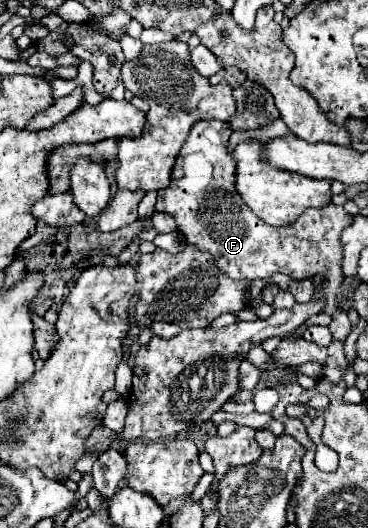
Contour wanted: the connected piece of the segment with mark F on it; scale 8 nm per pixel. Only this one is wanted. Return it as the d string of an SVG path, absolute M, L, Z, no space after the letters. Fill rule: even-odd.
M198 121L190 129L172 167L170 187L160 189L158 193L156 211L172 215L184 241L210 253L216 267L220 267L220 273L234 281L270 279L274 273L284 273L290 279L300 281L310 279L316 273L326 273L326 283L322 287L326 295L324 311L334 317L330 323L332 337L344 343L352 331L352 323L348 315L338 309L338 293L344 279L340 269L340 233L352 225L352 215L348 215L344 207L330 203L324 209L308 209L292 227L270 227L260 221L260 217L246 209L248 205L244 205L236 193L236 159L228 151L230 133L230 127L222 121ZM212 133L216 133L220 141L212 141Z

